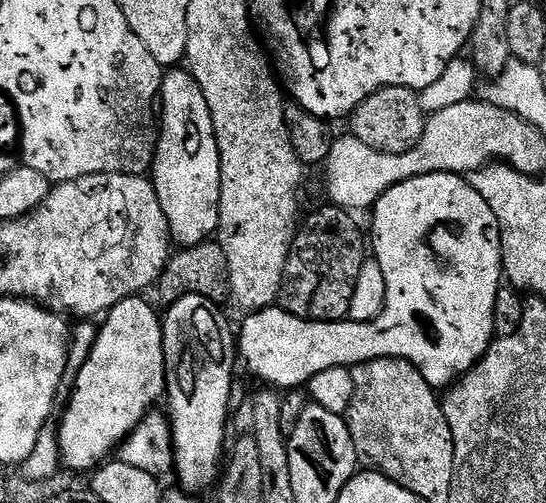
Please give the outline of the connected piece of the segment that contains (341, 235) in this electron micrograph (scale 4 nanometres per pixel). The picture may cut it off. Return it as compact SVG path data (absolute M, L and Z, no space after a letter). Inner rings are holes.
M326 207L311 213L298 226L295 241L285 263L285 271L281 279L281 291L278 304L287 313L297 315L303 321L342 321L347 317L349 303L353 303L353 287L357 287L357 275L365 260L365 233L359 230L352 214L346 209Z

